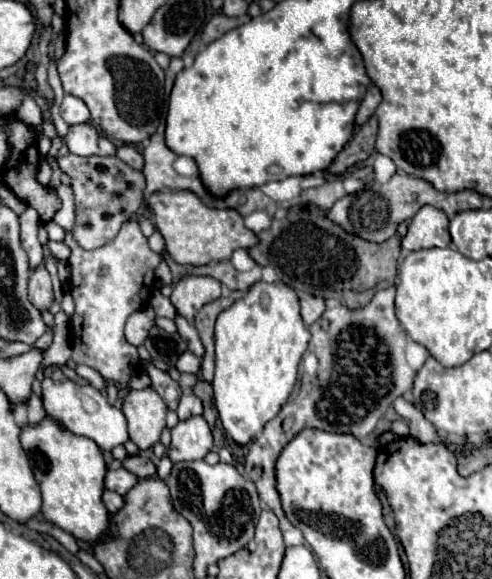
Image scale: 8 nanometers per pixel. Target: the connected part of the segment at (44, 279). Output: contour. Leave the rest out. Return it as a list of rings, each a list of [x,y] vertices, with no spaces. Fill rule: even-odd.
[[[44,265],[36,267],[34,273],[30,275],[28,297],[30,297],[30,303],[40,311],[46,311],[52,305],[52,301],[54,301],[52,281],[50,281],[50,273],[46,271]]]

